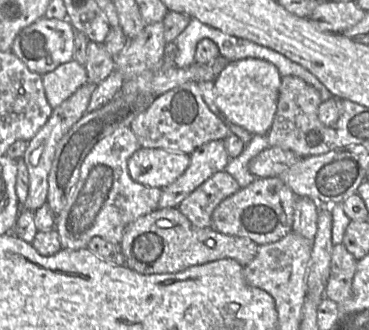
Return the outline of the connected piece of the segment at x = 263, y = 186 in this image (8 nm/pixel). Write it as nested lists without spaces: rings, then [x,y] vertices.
[[[281,177],[258,178],[215,208],[211,228],[225,235],[249,238],[259,246],[277,242],[292,230],[297,198]]]

